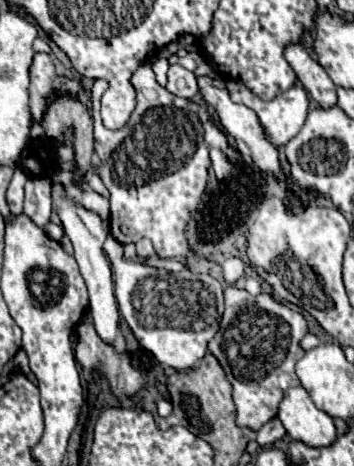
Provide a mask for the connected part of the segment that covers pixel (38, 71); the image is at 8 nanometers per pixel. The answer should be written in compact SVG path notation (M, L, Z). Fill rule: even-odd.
M34 54L34 62L30 66L30 110L34 116L34 128L32 128L32 136L42 138L42 108L46 108L46 100L54 94L54 92L74 92L78 94L80 90L80 82L70 80L68 76L62 76L56 72L54 62L48 54Z

